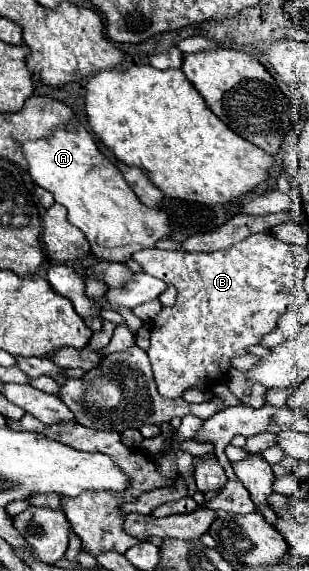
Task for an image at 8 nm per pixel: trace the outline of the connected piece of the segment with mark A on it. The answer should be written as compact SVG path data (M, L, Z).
M77 122L75 124L77 132L67 132L67 130L57 130L51 138L45 140L29 140L21 148L25 152L25 158L29 162L29 174L37 186L43 186L55 196L55 202L63 204L69 212L69 222L77 226L89 240L93 256L99 260L109 260L109 262L127 262L131 260L131 254L143 248L155 248L159 240L165 240L171 236L171 226L169 226L169 216L161 208L149 208L145 206L131 186L125 182L121 170L111 164L109 158L105 158L99 148L95 146L91 134Z

